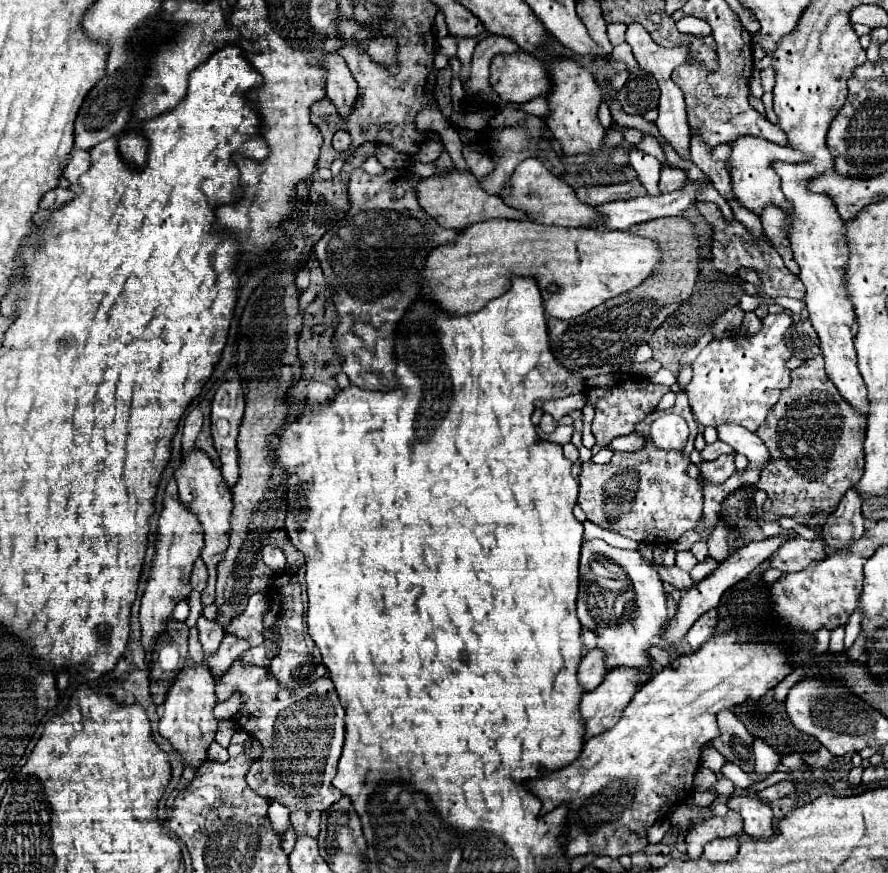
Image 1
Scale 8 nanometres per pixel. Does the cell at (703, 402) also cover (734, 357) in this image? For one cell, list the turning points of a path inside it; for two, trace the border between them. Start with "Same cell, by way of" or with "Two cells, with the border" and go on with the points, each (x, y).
Same cell, by way of (714, 383), (723, 377)

